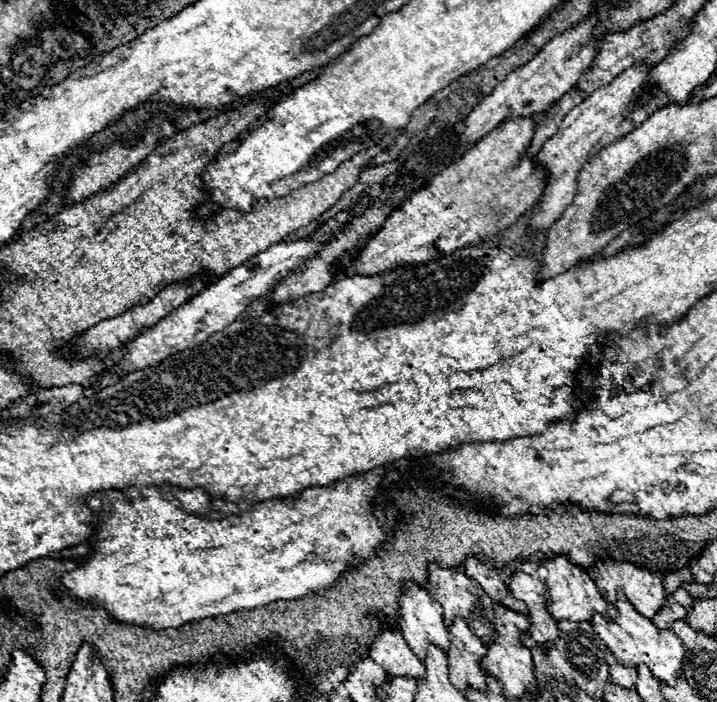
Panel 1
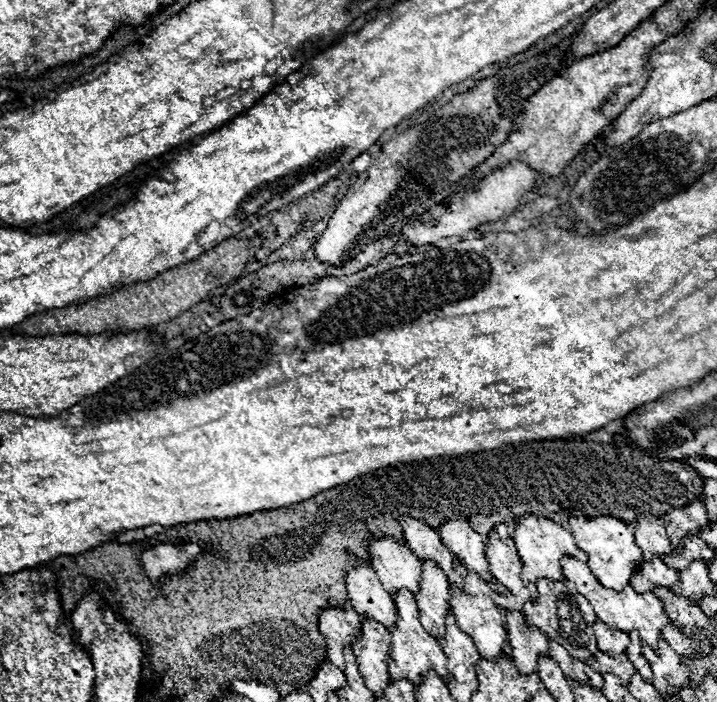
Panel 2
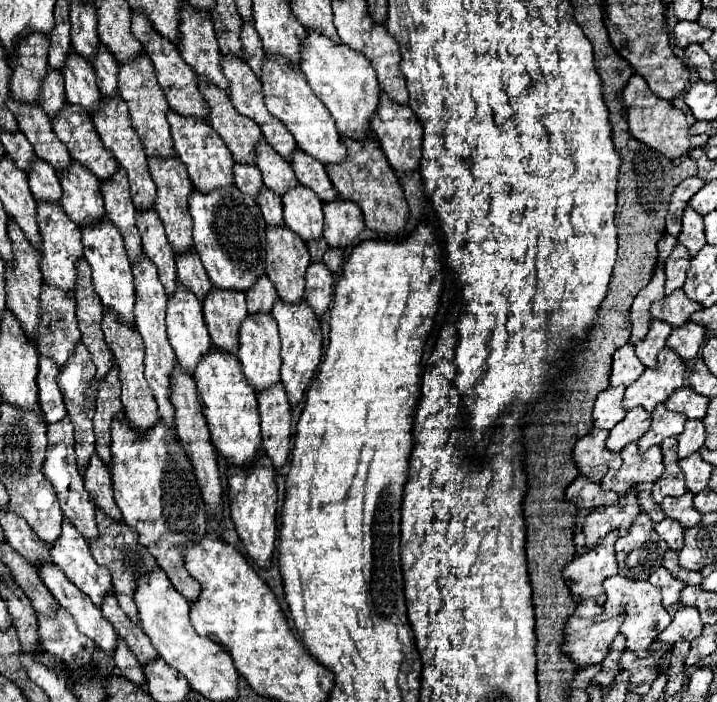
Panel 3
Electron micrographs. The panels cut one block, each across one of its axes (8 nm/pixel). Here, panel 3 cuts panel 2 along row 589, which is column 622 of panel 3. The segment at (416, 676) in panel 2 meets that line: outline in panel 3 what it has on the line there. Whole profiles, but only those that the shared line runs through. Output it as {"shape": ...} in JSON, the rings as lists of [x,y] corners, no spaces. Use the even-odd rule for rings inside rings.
{"shape":[[[668,346],[658,354],[658,368],[646,368],[642,376],[626,388],[626,396],[622,406],[626,410],[634,406],[642,406],[652,412],[660,402],[678,390],[684,384],[686,364],[678,358],[676,350]]]}

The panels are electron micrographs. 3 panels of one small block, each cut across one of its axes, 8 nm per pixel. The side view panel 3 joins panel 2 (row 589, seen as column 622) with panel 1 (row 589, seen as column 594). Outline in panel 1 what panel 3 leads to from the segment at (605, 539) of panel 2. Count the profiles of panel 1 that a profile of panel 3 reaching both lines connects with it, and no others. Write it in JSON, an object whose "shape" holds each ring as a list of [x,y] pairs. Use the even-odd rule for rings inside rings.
{"shape":[[[598,560],[596,562],[596,584],[606,594],[608,602],[616,602],[616,592],[622,590],[628,602],[652,618],[662,604],[666,604],[666,592],[662,580],[648,568],[640,568],[626,560]]]}

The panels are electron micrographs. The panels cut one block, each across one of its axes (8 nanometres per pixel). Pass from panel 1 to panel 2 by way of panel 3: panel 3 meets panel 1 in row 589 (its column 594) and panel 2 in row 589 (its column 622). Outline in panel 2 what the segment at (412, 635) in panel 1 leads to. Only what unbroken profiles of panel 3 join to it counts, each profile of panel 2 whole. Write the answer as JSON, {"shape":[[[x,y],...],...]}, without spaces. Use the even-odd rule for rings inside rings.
{"shape":[[[390,536],[370,538],[370,562],[378,572],[384,588],[394,594],[400,588],[408,588],[412,594],[418,592],[420,560],[418,556],[398,540]]]}

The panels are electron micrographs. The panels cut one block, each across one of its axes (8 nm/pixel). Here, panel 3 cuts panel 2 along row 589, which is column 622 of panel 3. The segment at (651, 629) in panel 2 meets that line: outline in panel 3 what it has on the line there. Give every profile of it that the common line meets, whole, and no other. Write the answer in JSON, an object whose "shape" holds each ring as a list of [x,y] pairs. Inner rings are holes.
{"shape":[[[616,574],[616,576],[606,578],[604,592],[608,596],[608,600],[604,604],[604,618],[612,618],[620,612],[626,612],[626,620],[620,628],[620,632],[626,636],[626,648],[634,650],[640,658],[648,656],[650,654],[650,650],[648,650],[650,644],[672,622],[672,616],[662,606],[660,588],[650,584],[648,580],[630,580],[630,578],[622,578],[620,574]]]}

